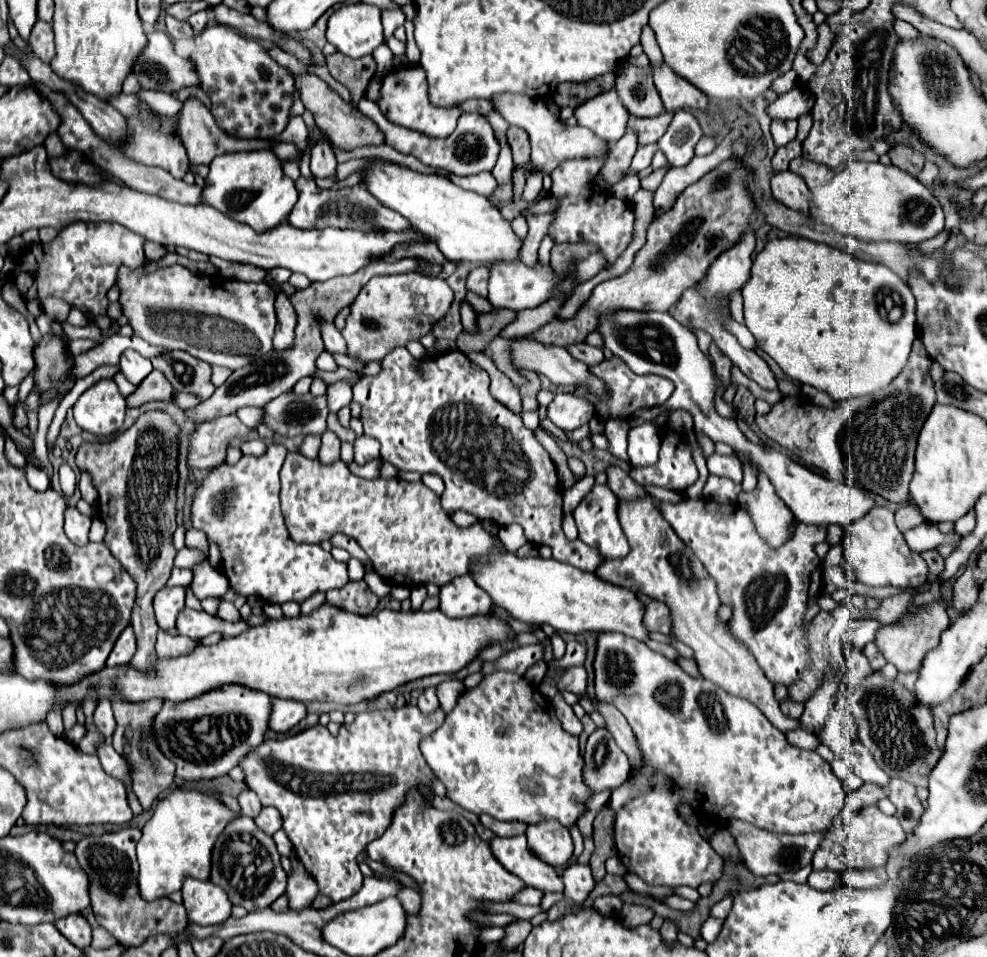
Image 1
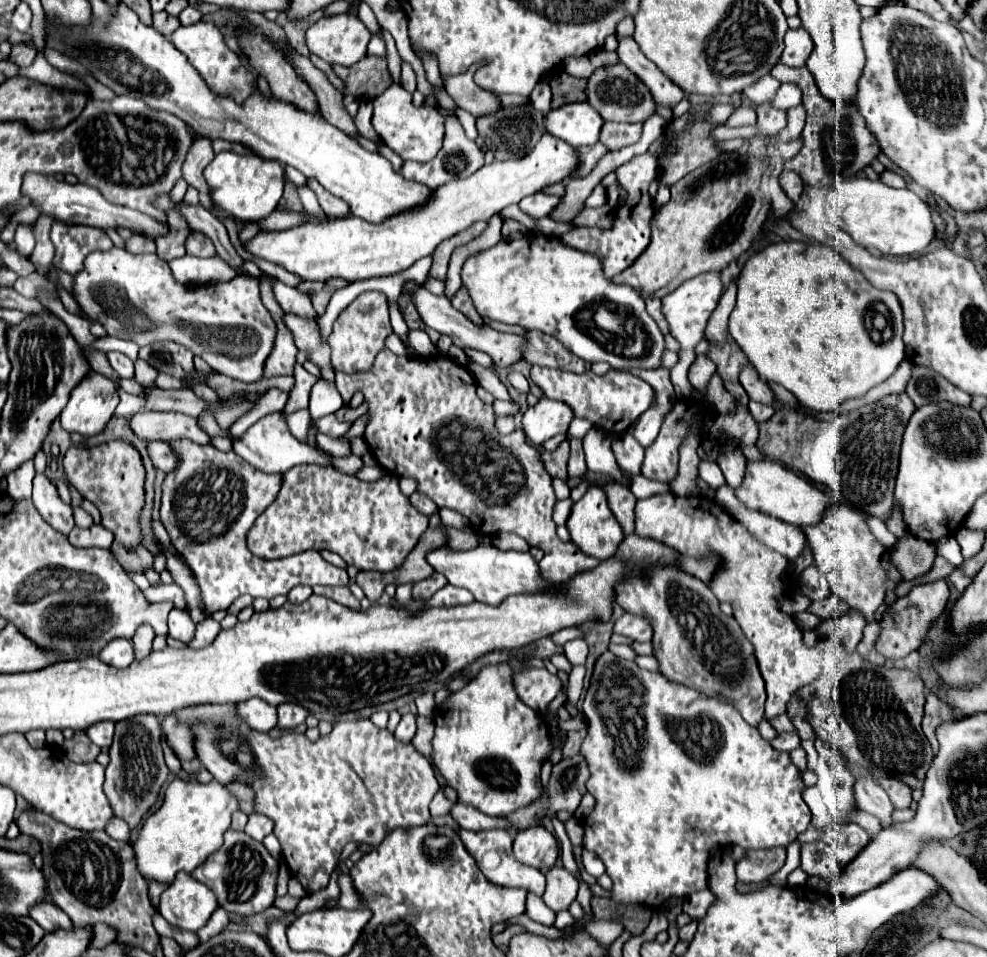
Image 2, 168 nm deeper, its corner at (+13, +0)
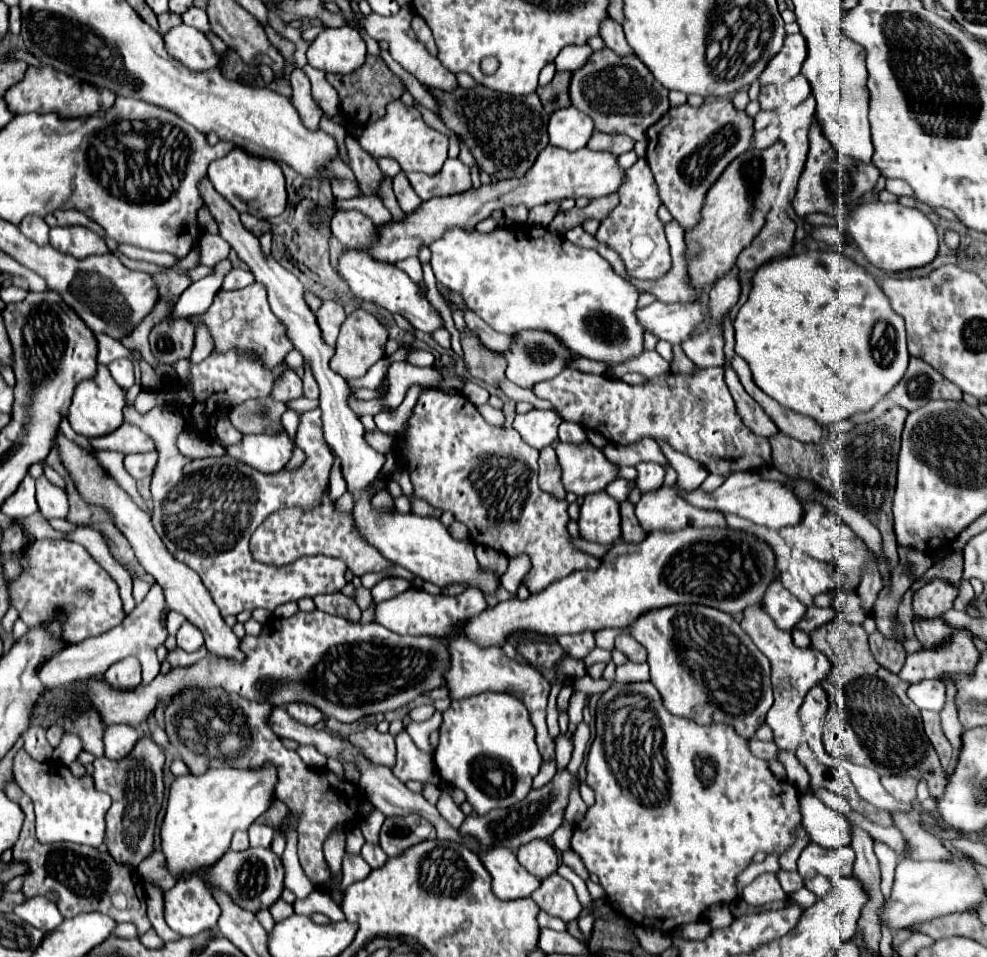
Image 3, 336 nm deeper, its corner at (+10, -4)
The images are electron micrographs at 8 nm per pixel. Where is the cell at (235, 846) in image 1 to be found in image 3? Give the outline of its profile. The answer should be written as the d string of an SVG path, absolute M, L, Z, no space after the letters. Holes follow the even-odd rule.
M246 849L246 851L226 851L222 859L218 859L214 865L210 865L204 873L204 883L210 889L220 889L232 897L232 901L248 909L252 913L258 913L262 909L268 909L284 891L284 869L280 857L272 853L272 849Z

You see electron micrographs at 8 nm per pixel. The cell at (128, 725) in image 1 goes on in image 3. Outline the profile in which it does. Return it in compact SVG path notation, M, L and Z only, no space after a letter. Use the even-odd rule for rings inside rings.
M142 735L134 749L118 759L112 761L108 757L100 757L94 761L94 781L98 785L98 789L106 791L112 797L112 807L106 813L106 845L110 849L110 853L114 853L116 861L130 861L130 865L138 865L144 857L150 855L152 851L152 843L154 843L154 827L156 827L156 815L160 811L162 799L164 799L164 783L162 783L162 769L164 769L164 753L162 749L154 743L152 735Z

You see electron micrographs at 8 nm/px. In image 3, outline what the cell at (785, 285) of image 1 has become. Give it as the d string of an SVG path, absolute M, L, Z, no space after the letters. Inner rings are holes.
M808 249L764 263L752 279L748 301L734 319L734 331L736 355L748 361L754 383L784 407L808 415L820 425L870 411L900 381L908 367L904 319L890 307L876 279L864 267L836 251ZM876 321L888 321L896 329L896 359L888 367L878 365L870 353L870 335Z

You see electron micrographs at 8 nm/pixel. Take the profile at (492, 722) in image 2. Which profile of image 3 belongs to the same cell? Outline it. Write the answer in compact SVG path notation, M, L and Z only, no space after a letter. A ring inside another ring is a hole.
M480 693L466 699L454 699L452 705L442 713L438 749L434 763L440 777L466 793L468 803L478 815L486 815L498 807L510 807L514 801L522 801L532 791L532 779L538 775L542 755L536 745L536 731L528 717L526 707L520 699L510 693Z

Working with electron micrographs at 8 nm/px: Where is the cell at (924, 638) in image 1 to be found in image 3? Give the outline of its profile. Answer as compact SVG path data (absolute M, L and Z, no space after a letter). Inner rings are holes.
M934 579L914 593L914 599L912 599L914 615L922 619L942 617L952 607L952 601L956 599L956 595L958 595L958 589L954 585L942 579Z

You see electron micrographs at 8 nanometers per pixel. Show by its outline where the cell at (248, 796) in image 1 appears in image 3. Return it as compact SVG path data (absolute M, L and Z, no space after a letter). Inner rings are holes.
M236 831L230 849L234 849L234 851L244 851L244 849L248 849L248 847L250 847L250 845L248 845L248 831Z

